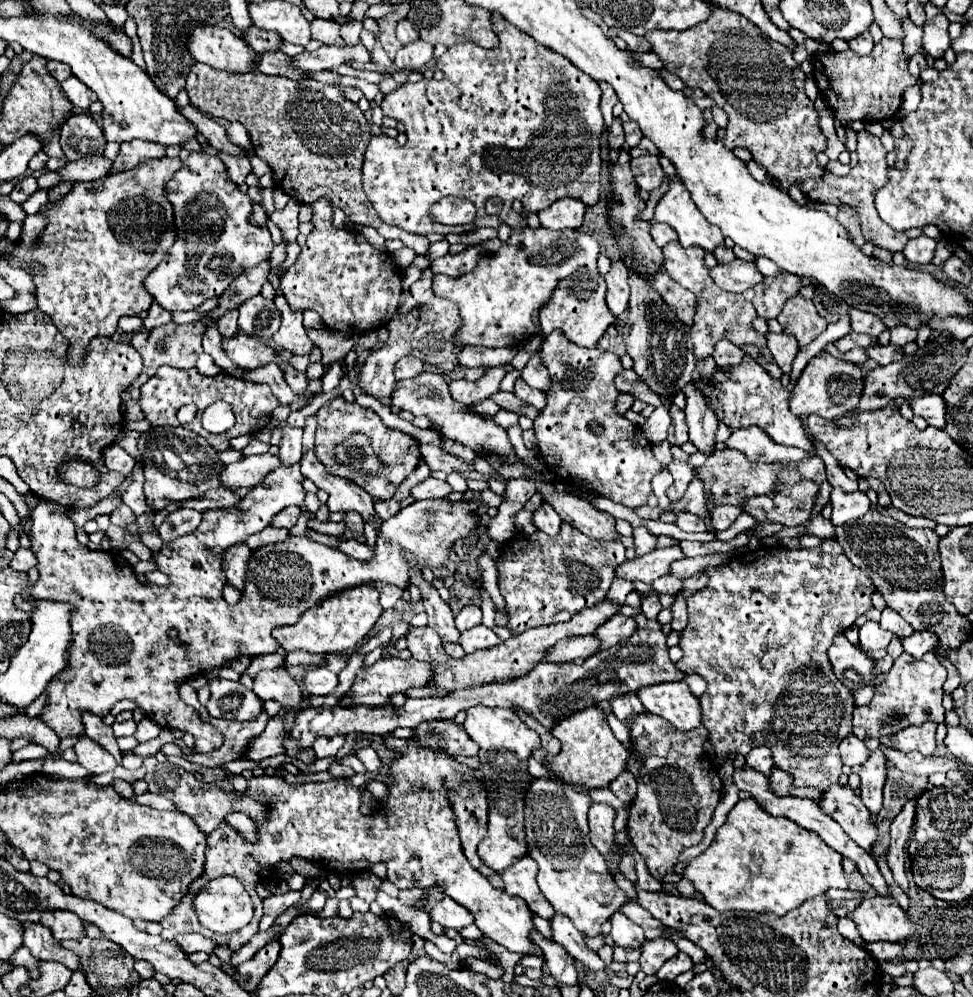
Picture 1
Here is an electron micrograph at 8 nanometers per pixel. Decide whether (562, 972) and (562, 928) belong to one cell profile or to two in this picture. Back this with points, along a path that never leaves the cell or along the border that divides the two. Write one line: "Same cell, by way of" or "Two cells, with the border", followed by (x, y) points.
Two cells, with the border (551, 936), (551, 938), (555, 940), (555, 942), (562, 944), (571, 953), (571, 956), (574, 956), (574, 959), (576, 960)

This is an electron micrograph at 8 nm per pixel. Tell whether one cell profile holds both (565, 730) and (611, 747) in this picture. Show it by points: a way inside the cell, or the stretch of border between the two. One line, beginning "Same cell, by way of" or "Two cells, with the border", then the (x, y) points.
Same cell, by way of (604, 742)

